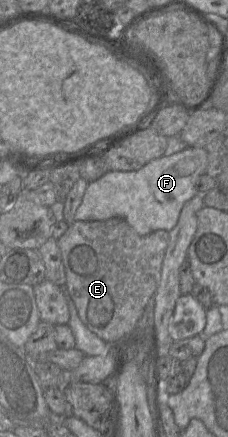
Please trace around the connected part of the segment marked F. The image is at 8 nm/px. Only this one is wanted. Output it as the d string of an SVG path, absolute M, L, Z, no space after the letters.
M187 147L170 156L155 158L135 171L110 170L89 182L74 219L102 221L123 218L140 236L157 230L171 231L177 224L184 204L198 194L197 182L206 173L207 151L203 147Z

